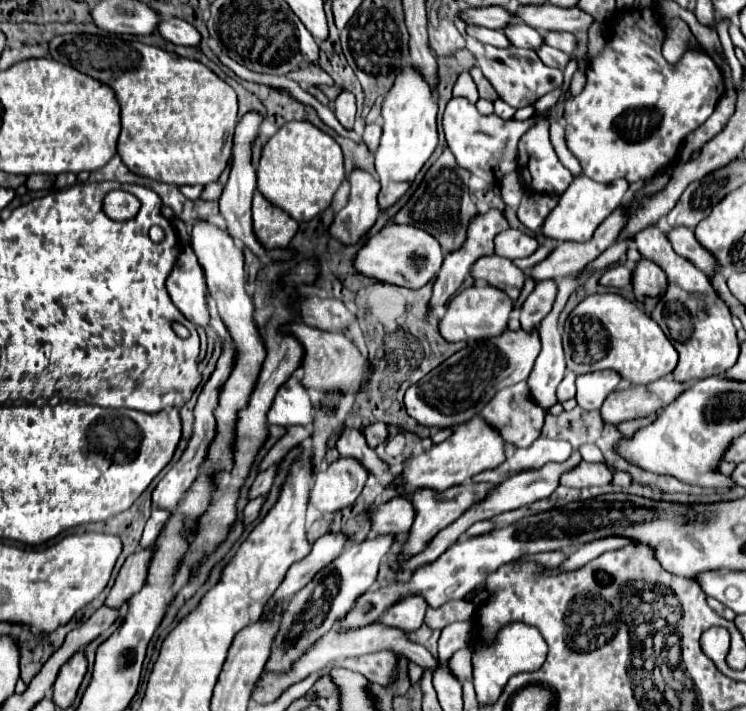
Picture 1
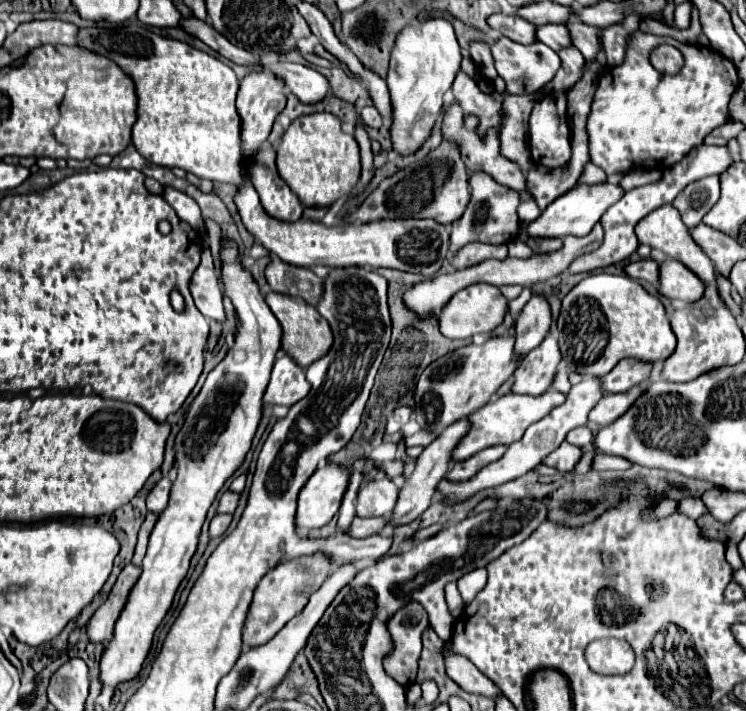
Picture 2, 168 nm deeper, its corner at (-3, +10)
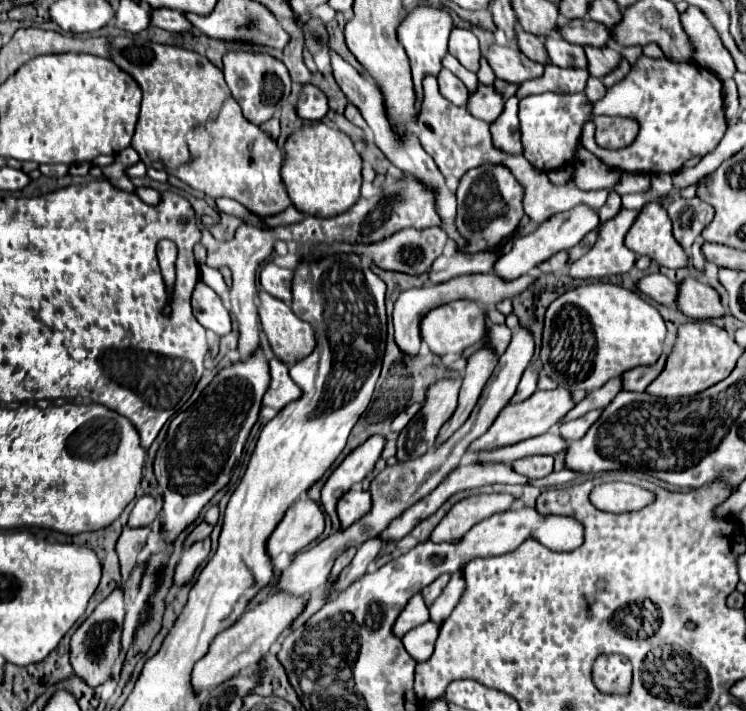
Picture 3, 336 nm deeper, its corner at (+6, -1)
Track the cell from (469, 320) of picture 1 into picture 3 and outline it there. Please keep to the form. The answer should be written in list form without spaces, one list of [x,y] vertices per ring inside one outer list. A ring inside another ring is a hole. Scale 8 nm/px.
[[[456,300],[456,302],[438,306],[432,312],[428,312],[420,324],[420,330],[422,330],[422,340],[430,346],[430,350],[434,354],[438,354],[438,356],[444,356],[450,352],[460,354],[468,346],[480,342],[486,336],[486,332],[488,332],[486,310],[484,310],[484,306],[480,306],[472,300]]]

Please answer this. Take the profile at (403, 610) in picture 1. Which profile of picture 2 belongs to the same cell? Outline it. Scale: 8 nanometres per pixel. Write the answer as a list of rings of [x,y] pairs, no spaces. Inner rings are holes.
[[[409,603],[389,619],[389,633],[395,641],[393,653],[385,659],[385,671],[401,685],[415,683],[417,661],[421,653],[421,635],[429,627],[427,611],[417,603]]]

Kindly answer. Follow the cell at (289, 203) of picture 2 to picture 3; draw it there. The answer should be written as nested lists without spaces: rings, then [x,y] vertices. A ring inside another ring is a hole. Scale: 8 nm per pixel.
[[[134,36],[108,38],[108,48],[110,60],[126,74],[130,74],[142,90],[142,108],[132,138],[132,148],[138,152],[146,168],[164,170],[214,199],[234,198],[258,216],[274,216],[292,204],[280,178],[282,152],[266,132],[254,128],[242,116],[242,110],[232,98],[220,68],[196,52],[154,42],[140,42]]]

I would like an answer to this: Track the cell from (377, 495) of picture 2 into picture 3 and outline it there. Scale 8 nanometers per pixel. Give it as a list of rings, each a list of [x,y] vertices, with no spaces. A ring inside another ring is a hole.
[[[366,490],[346,492],[338,502],[338,516],[340,516],[342,528],[348,528],[348,524],[354,524],[356,520],[360,520],[360,516],[366,516],[368,508],[372,508],[370,492]]]

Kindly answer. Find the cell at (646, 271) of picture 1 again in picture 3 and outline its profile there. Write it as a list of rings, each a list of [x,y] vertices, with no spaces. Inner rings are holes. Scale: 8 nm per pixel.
[[[686,278],[678,282],[676,306],[684,316],[694,320],[708,320],[724,314],[718,292],[712,286],[698,282],[694,278]]]

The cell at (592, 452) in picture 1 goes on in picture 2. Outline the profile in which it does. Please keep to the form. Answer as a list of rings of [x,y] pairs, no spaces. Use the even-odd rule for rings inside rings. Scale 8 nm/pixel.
[[[577,427],[577,429],[571,429],[565,437],[565,441],[569,441],[571,445],[577,445],[577,447],[583,447],[587,443],[593,441],[593,431],[589,427]]]

